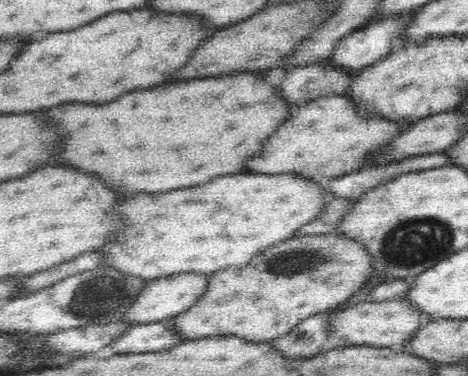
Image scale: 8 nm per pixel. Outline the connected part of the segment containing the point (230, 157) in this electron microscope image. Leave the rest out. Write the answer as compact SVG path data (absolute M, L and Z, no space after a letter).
M237 73L219 79L197 79L163 85L151 91L127 93L101 107L87 103L61 105L47 109L47 115L59 123L65 137L65 147L55 163L99 175L113 189L123 193L163 193L175 187L207 183L219 175L241 174L247 159L255 157L263 149L265 141L275 133L275 129L291 119L297 109L299 106L285 103L267 79L255 77L253 73Z

